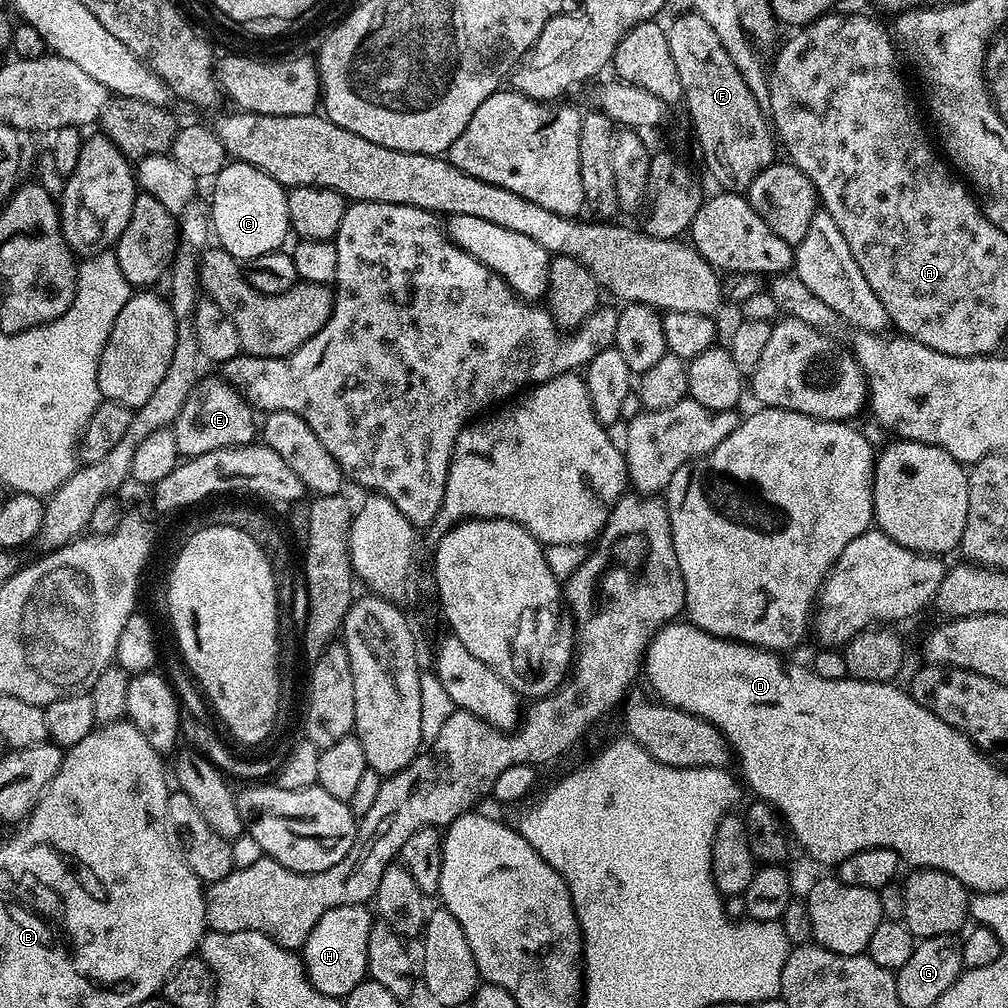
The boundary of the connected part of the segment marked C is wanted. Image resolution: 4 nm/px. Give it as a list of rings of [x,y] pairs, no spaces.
[[[229,162],[214,178],[216,184],[212,188],[212,204],[210,203],[210,228],[218,239],[219,247],[225,248],[235,260],[247,262],[250,258],[258,258],[258,254],[270,254],[281,251],[285,247],[284,239],[290,236],[288,223],[288,192],[270,174],[262,174],[249,164]]]

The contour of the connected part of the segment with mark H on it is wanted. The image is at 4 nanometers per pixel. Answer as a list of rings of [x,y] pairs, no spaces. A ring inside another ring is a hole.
[[[368,904],[334,906],[334,910],[326,910],[326,914],[318,918],[302,949],[304,969],[314,990],[343,998],[368,976],[366,942],[369,941],[373,923],[374,916]]]

